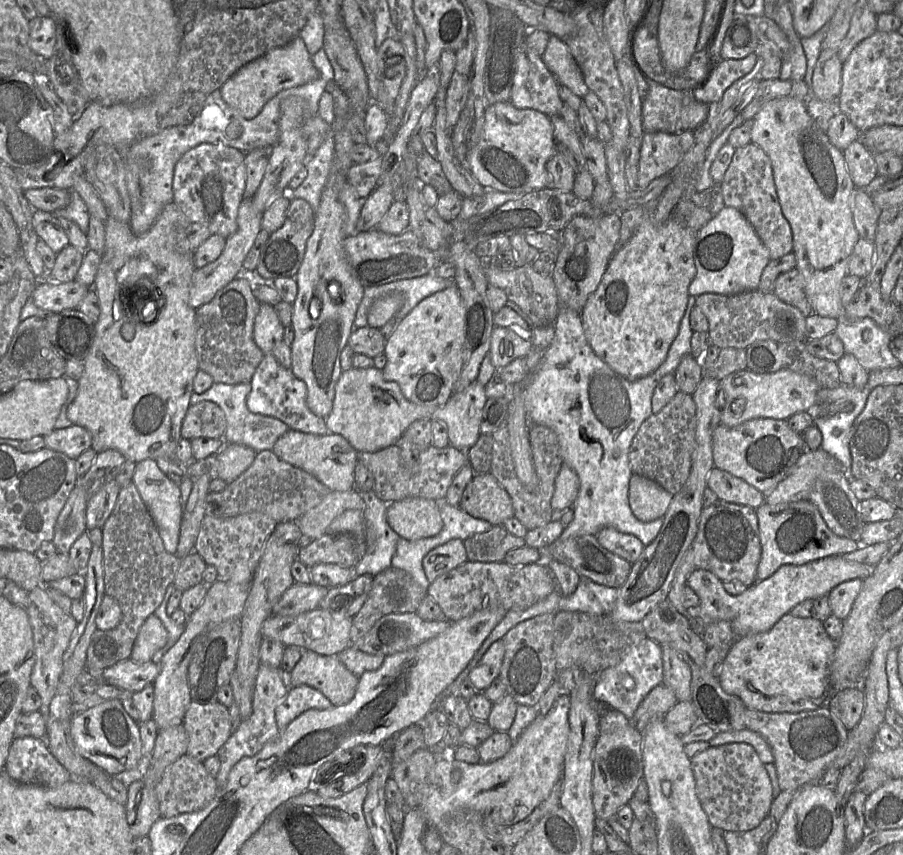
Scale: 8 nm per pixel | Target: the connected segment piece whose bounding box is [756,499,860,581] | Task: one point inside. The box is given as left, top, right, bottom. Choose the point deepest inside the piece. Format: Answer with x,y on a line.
794,532

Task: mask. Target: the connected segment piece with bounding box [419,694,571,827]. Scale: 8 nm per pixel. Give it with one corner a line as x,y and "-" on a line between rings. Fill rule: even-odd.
570,694
559,695
550,710
544,715
537,715
519,739
513,743
509,752
494,762
469,764
455,760
453,755
439,755
424,783
422,802
419,807
428,825
433,827
444,815
460,810
482,814
498,810
505,821
504,825
514,825
526,818
536,806
548,798
556,782
562,775
564,776
564,760
570,730
568,722
570,703

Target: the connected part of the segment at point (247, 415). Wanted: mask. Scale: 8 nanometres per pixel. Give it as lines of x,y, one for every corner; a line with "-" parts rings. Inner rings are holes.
214,382
208,390
201,394
193,392
190,397
190,404
193,405
206,400
216,403
222,409
226,419
226,428
223,436
224,443
247,446
256,453
263,450
272,450
277,439
290,428
277,418
250,412
246,405
246,399
250,391
251,385
249,382
238,384

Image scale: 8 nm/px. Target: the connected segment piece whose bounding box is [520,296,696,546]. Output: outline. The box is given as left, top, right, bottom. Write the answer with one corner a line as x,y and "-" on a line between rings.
695,296
690,298
678,334
663,363
653,373
635,381
617,374
609,364
594,353
585,338
580,313
560,305
553,322
555,337
551,345
543,352
537,368
520,383
526,412
531,423
546,426
554,431
558,438
562,463
572,468
580,481
578,495
570,507
574,510
574,520
565,528
559,540
582,535
596,535
601,529
610,527
635,535
647,546
659,534
664,517
642,522
635,517
629,505
629,481
633,471
629,465
628,454
632,440
641,424
652,414
651,400
658,382
663,376
674,374
681,359
690,355
691,337
694,331
690,327
689,316
695,307
695,300

